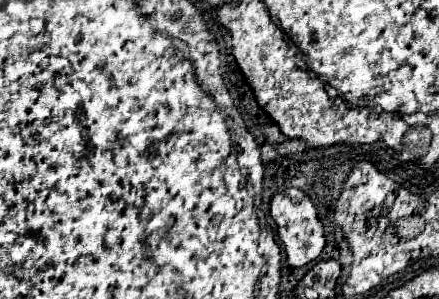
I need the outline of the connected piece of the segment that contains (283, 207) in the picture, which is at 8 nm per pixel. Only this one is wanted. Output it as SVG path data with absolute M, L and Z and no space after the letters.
M283 189L279 191L273 201L271 201L271 217L277 223L277 231L279 231L279 239L285 245L285 253L287 253L287 261L291 267L305 267L307 263L313 263L323 247L325 247L325 229L323 223L317 215L317 207L313 205L313 201L299 189Z

